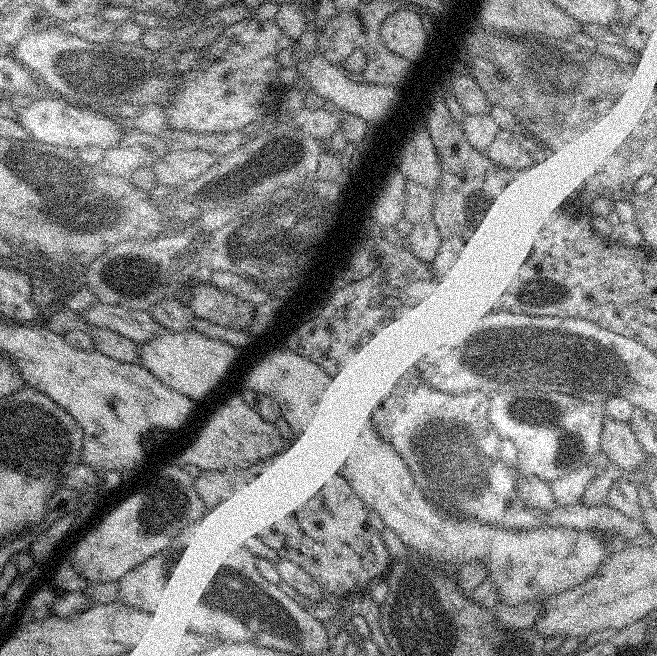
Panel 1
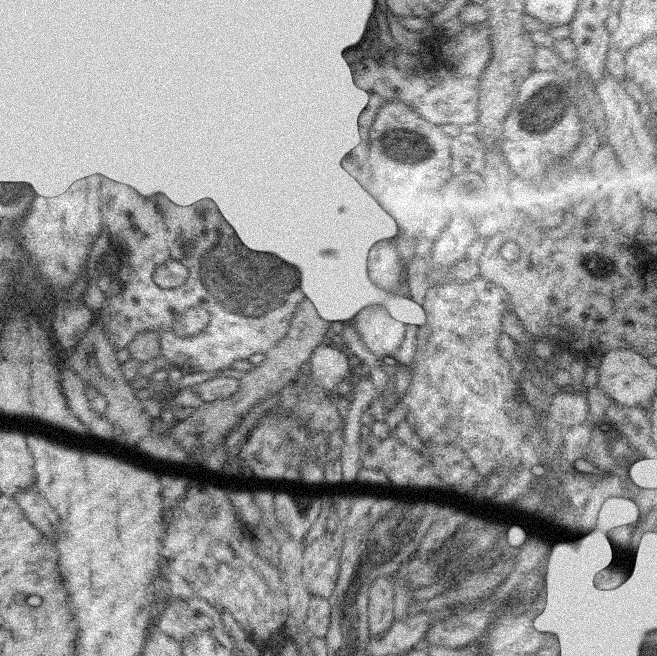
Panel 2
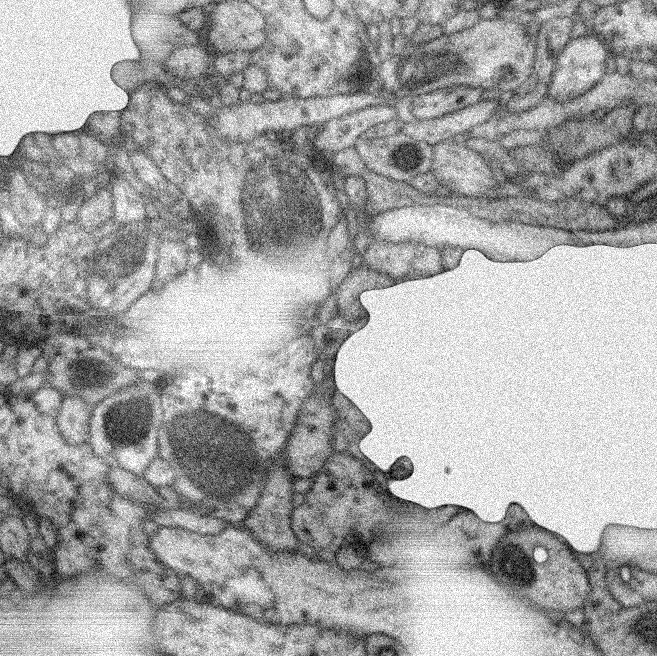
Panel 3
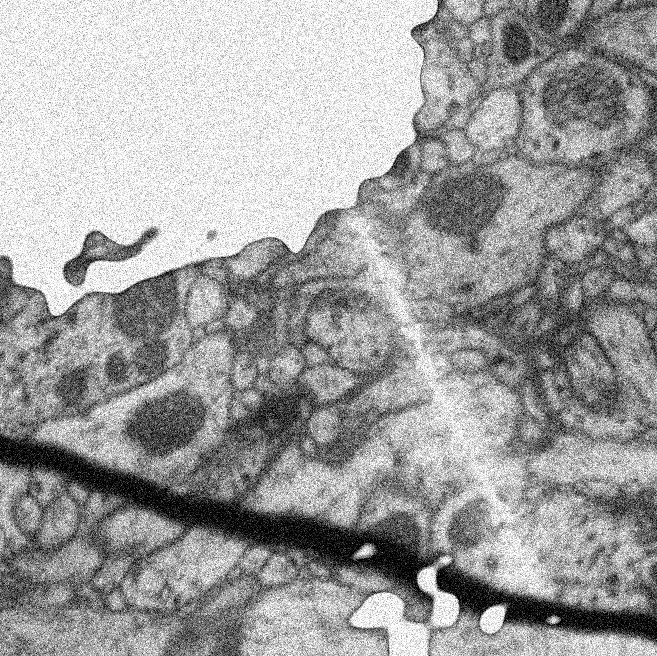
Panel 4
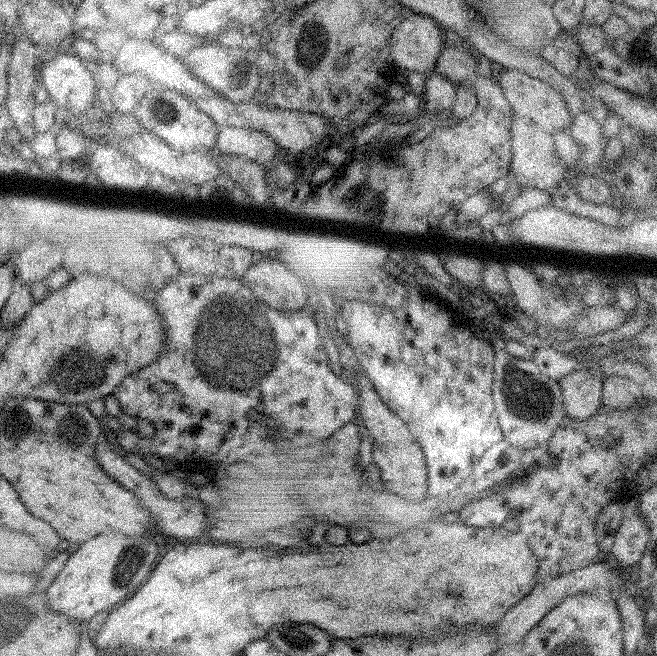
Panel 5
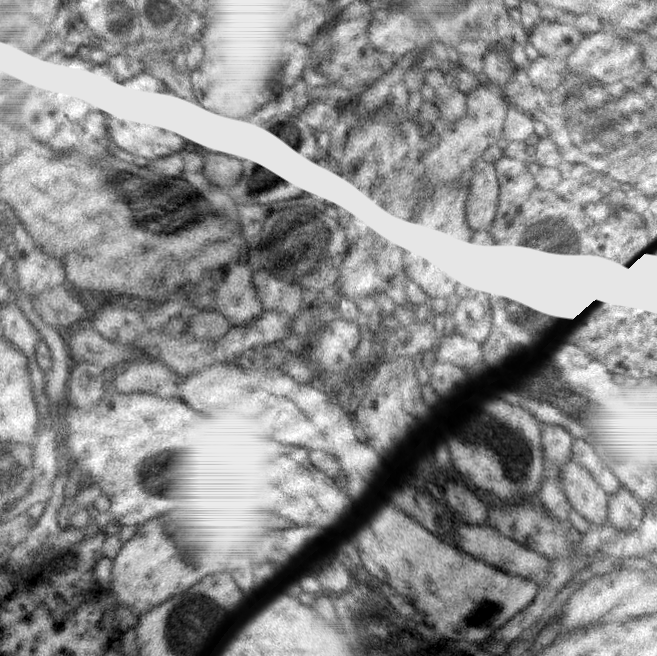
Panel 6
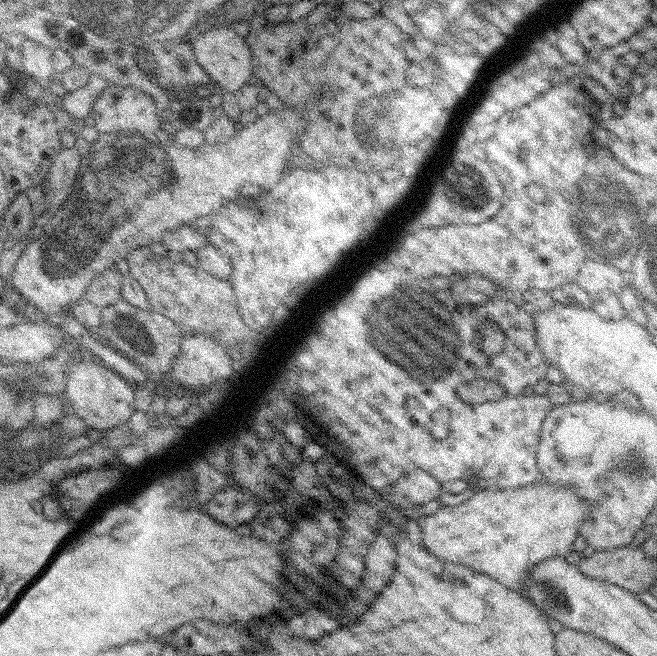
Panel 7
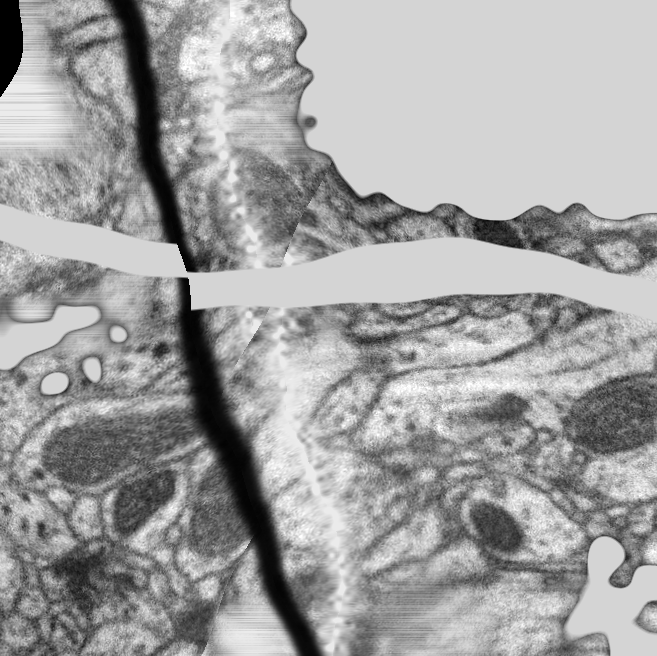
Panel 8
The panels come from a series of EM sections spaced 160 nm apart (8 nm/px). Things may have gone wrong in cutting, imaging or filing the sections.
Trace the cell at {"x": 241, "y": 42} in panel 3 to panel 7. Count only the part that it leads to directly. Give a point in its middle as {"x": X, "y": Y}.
{"x": 226, "y": 57}

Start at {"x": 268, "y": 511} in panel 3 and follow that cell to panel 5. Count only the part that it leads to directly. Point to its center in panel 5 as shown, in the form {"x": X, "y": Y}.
{"x": 401, "y": 465}

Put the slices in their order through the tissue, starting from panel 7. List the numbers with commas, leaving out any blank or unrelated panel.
7, 2, 5, 3, 8, 1, 6, 4

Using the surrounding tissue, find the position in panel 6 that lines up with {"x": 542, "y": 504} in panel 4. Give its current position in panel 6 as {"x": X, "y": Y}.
{"x": 92, "y": 543}

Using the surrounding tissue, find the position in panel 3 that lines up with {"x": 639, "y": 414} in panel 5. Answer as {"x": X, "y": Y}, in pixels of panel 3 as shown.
{"x": 20, "y": 410}

